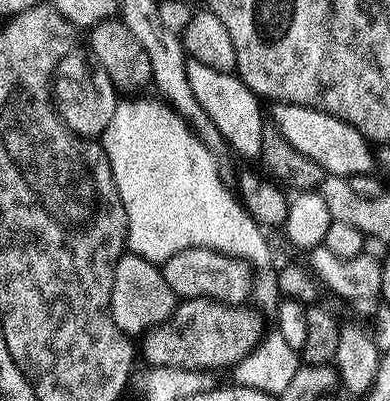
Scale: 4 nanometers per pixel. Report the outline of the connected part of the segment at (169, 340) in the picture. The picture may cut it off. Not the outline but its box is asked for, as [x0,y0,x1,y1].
[141,297,268,370]

